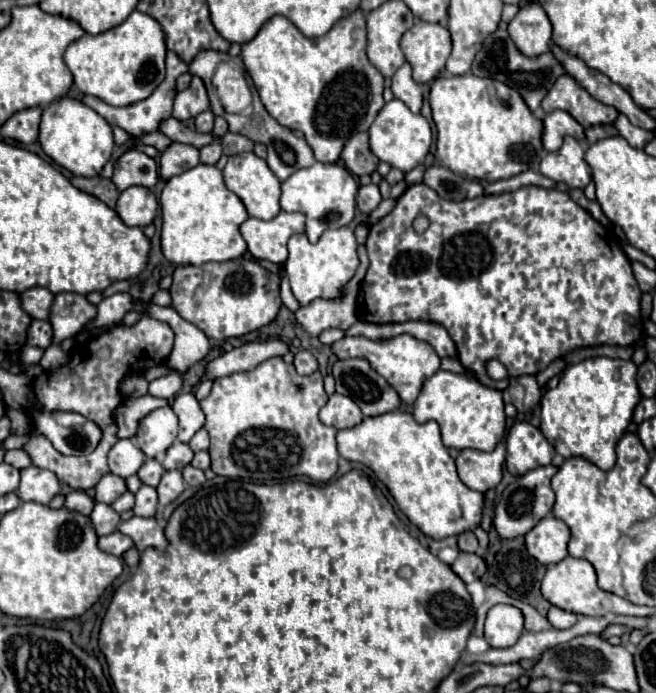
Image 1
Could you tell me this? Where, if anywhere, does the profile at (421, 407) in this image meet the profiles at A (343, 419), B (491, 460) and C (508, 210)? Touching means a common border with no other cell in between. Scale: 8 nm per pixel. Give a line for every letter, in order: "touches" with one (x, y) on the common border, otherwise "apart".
A: apart
B: touches (482, 450)
C: touches (488, 386)

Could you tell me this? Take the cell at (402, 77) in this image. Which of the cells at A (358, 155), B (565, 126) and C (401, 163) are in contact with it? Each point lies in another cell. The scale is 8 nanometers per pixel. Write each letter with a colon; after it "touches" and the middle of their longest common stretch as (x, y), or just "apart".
A: apart
B: apart
C: touches (406, 105)

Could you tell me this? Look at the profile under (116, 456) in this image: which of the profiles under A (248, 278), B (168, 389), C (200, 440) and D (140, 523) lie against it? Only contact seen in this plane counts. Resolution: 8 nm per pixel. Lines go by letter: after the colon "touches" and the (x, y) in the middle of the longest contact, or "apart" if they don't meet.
A: apart
B: apart
C: apart
D: apart

